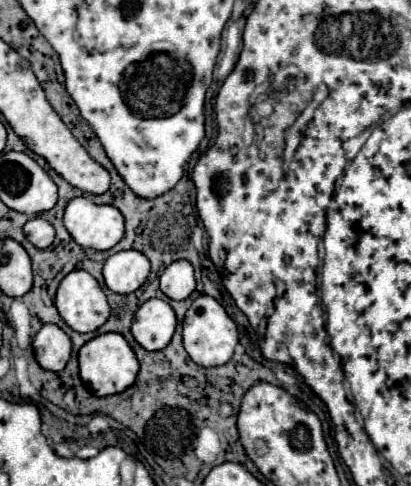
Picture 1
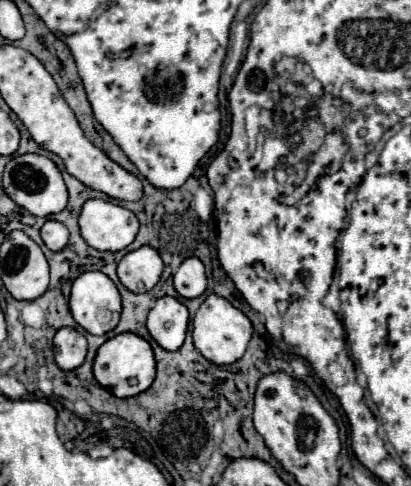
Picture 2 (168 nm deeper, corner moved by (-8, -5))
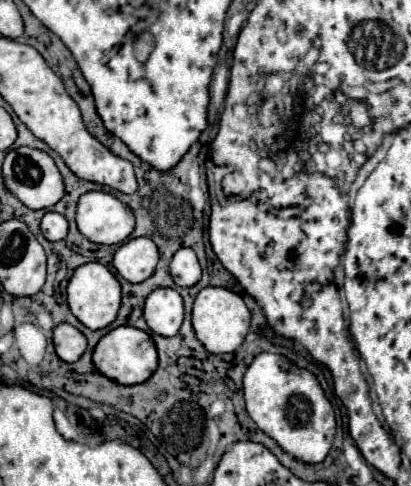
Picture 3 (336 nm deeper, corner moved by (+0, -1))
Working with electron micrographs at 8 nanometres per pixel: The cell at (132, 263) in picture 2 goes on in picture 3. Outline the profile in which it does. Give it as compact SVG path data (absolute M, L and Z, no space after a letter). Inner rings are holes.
M132 238L114 254L114 268L128 282L144 282L158 264L158 248L148 238Z

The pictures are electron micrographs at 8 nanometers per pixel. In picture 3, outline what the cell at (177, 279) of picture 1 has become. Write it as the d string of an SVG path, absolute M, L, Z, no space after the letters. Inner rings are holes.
M180 248L170 262L170 276L178 286L194 286L200 280L200 264L192 248Z

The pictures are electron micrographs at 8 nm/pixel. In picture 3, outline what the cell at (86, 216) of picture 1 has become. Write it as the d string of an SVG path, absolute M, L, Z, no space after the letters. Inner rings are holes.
M92 190L80 196L76 224L90 242L112 246L124 242L134 230L134 214L114 194Z

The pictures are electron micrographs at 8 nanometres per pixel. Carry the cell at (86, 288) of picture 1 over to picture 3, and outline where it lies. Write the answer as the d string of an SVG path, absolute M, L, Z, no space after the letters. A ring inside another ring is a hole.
M100 262L82 264L80 268L76 268L76 272L72 274L72 278L68 282L68 304L70 304L70 310L90 330L106 328L108 324L112 324L116 320L118 310L120 310L120 304L122 304L120 298L122 298L120 282Z

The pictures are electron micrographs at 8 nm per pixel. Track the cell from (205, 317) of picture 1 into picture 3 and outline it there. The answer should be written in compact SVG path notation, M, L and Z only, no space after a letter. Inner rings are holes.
M206 286L200 290L200 294L194 300L192 326L194 326L198 340L206 346L208 352L212 352L212 354L234 352L248 334L250 310L246 308L240 294L236 294L228 288L220 288L220 286Z

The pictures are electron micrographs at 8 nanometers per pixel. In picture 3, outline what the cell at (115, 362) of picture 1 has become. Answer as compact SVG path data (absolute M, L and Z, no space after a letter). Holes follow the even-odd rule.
M118 326L112 332L108 332L94 348L94 366L98 372L108 376L110 380L116 380L118 384L130 386L130 384L142 384L146 382L154 370L158 368L158 352L152 336L140 328L134 326Z

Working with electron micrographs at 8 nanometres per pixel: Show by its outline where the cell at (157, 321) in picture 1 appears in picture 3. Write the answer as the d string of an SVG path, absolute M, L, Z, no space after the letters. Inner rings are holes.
M174 288L154 290L144 304L144 318L148 328L160 336L178 334L184 318L182 296Z

